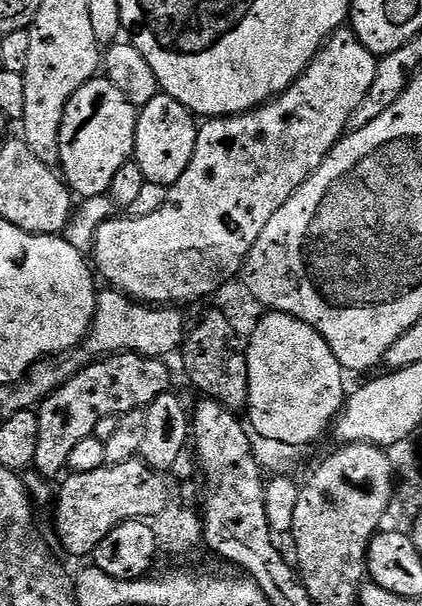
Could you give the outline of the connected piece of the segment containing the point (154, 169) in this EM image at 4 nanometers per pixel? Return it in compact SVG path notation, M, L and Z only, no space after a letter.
M166 94L153 98L153 102L138 109L138 114L133 162L141 166L141 174L145 174L148 184L175 184L177 178L185 174L197 146L200 125L196 117L185 106L181 106L181 102Z

